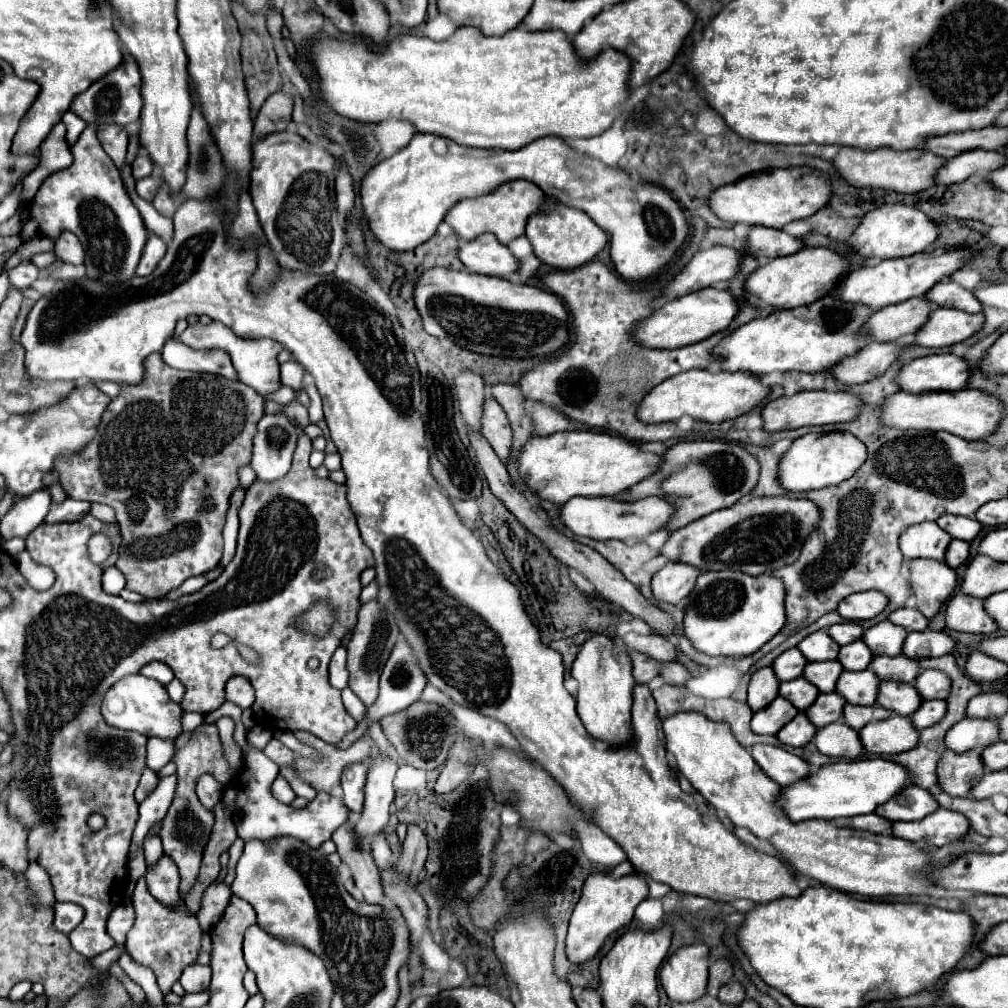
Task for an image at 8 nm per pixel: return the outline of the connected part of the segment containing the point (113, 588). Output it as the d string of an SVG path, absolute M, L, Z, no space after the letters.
M108 567L104 573L102 573L102 587L106 593L110 595L118 595L126 585L126 579L124 575L116 569L116 567Z

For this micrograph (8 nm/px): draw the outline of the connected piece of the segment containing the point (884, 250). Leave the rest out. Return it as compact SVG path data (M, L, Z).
M884 203L882 207L870 211L864 215L862 223L854 231L852 245L854 249L870 259L896 259L896 257L910 257L920 251L928 251L934 241L938 239L938 225L934 221L920 213L920 209L912 205L900 205L900 203Z

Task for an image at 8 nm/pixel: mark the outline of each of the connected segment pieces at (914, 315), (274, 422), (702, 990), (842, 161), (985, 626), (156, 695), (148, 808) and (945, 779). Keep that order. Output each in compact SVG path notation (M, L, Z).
M912 297L908 301L888 305L868 319L864 331L872 337L872 341L880 343L914 335L920 325L924 325L924 319L930 317L934 307L936 305L932 305L926 297Z
M266 413L258 423L250 461L256 477L262 481L272 481L288 473L296 439L298 429L288 421L288 417L284 417L284 413Z
M706 943L684 945L674 951L660 969L662 987L672 1003L690 1003L708 993L710 947Z
M842 147L834 159L834 167L850 185L894 189L898 193L918 193L936 185L936 169L940 169L940 165L944 165L944 159L936 157L934 153L928 153L926 149L912 149L912 151L896 153L894 149L862 151L862 149L852 149L852 147Z
M956 593L946 605L946 625L964 633L994 633L998 625L988 617L984 601Z
M128 675L120 679L104 697L102 703L102 715L104 721L112 727L136 731L146 737L160 737L160 739L176 739L182 733L182 707L174 703L166 687L154 679L148 679L144 675Z
M176 775L164 777L160 779L158 787L140 803L140 813L138 813L138 821L132 833L132 845L140 845L148 833L148 829L156 823L162 821L172 797L174 797L174 789L176 789Z
M978 749L964 753L946 751L938 763L940 787L952 797L968 797L972 785L986 773Z

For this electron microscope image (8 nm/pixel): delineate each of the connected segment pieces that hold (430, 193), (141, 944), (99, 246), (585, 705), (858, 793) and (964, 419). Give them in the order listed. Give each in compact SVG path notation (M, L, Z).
M416 133L414 139L394 153L390 159L380 161L362 181L362 207L364 215L368 217L370 229L376 235L380 243L384 243L388 249L394 251L410 251L416 245L428 241L434 233L440 221L446 217L448 209L456 201L478 197L492 193L496 187L514 181L514 179L526 179L536 183L544 195L558 199L560 203L568 207L576 207L584 211L588 217L598 223L610 239L610 261L614 265L614 271L624 277L624 281L640 283L656 277L664 267L676 257L678 249L684 245L688 237L688 221L678 205L678 201L662 187L646 181L634 181L628 171L614 169L604 165L602 161L574 151L570 145L566 145L560 137L542 137L536 139L524 149L516 151L502 151L502 149L472 149L456 145L454 141L448 141L446 137L436 137L434 133Z
M144 876L136 882L136 891L134 891L132 901L134 901L134 911L136 911L136 923L130 929L124 947L138 963L148 965L154 971L154 975L158 979L158 987L166 995L166 993L170 993L172 985L180 979L184 967L190 965L192 961L196 961L202 929L192 913L172 911L172 909L160 905L150 895Z
M88 123L72 147L74 163L52 173L30 203L30 217L38 221L38 231L56 239L64 229L72 231L86 249L86 277L116 285L134 277L136 265L148 241L146 225L130 201L120 171L100 147L96 125Z
M592 635L578 651L572 663L572 677L578 681L578 715L590 735L612 745L624 745L632 739L630 707L636 681L632 677L630 653L620 649L606 635Z
M862 759L862 761L840 761L818 769L814 775L790 785L780 795L780 805L792 821L806 819L838 819L856 817L876 811L878 805L890 801L892 795L900 793L912 783L910 773L888 759Z
M964 389L964 391L928 391L928 393L896 393L884 401L880 407L880 417L886 425L896 429L918 429L918 431L948 431L966 441L980 441L992 435L1000 421L1004 419L1002 399L980 391L980 389Z

